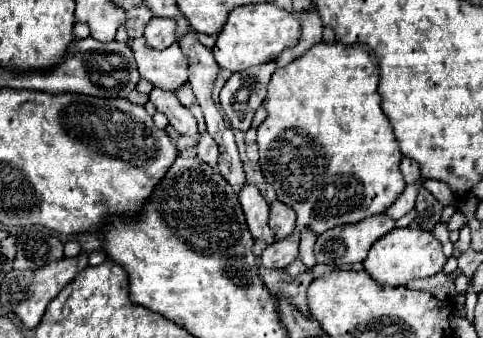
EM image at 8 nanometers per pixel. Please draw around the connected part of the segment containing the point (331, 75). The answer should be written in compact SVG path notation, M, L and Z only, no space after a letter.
M317 43L313 45L303 57L299 57L297 61L289 63L287 67L283 69L277 69L269 81L269 91L267 91L267 97L263 101L263 107L267 109L267 119L259 125L257 129L257 145L259 145L259 155L261 155L261 171L265 175L265 179L273 185L275 193L277 193L277 199L281 203L287 203L295 213L297 213L297 227L293 231L293 235L289 235L287 239L279 239L275 241L273 245L269 245L263 255L261 255L261 263L269 269L285 269L293 259L297 259L299 255L299 241L301 241L301 233L305 229L313 231L315 235L321 235L323 231L331 229L331 227L337 227L337 225L347 225L347 223L359 223L367 217L373 217L373 215L379 215L379 213L385 213L389 209L391 203L395 203L395 199L403 193L405 189L405 181L403 181L403 175L399 171L399 163L401 163L401 151L399 151L399 145L395 141L395 135L393 135L393 129L389 125L389 119L387 115L381 111L381 97L377 93L377 83L379 83L379 65L377 65L377 59L375 55L371 53L368 47L363 45L341 45L341 43Z

